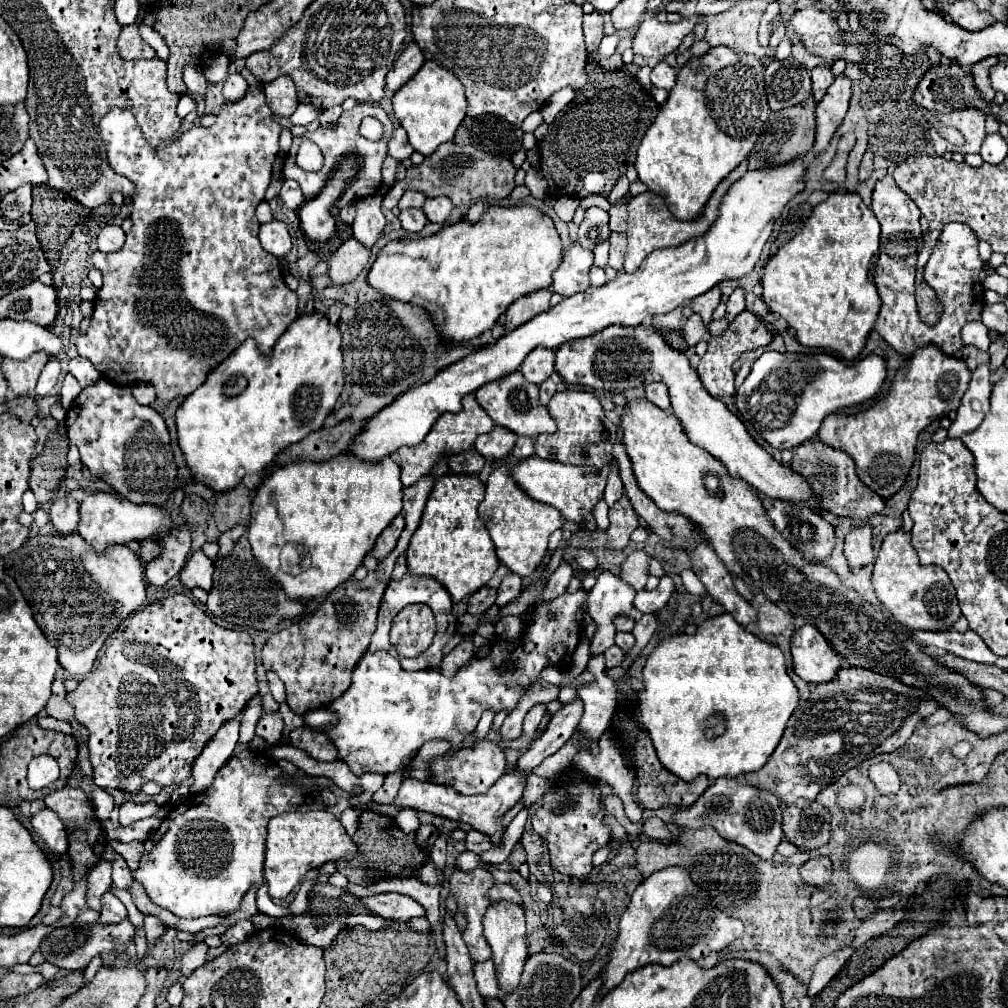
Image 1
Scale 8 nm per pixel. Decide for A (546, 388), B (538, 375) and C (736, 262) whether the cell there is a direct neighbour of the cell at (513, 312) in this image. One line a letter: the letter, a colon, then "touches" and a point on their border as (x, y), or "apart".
A: apart
B: apart
C: touches (528, 321)

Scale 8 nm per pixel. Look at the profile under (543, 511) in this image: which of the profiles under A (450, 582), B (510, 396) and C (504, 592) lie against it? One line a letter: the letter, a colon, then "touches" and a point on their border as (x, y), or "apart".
A: touches (485, 525)
B: apart
C: touches (517, 574)

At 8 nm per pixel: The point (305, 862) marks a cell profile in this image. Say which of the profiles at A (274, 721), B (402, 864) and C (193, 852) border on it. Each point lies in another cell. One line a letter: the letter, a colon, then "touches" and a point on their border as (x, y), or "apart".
A: apart
B: touches (354, 855)
C: touches (266, 837)

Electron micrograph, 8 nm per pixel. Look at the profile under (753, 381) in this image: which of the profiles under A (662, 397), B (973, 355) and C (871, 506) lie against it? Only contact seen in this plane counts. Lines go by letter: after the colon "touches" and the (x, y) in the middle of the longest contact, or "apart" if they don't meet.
A: apart
B: apart
C: touches (803, 441)

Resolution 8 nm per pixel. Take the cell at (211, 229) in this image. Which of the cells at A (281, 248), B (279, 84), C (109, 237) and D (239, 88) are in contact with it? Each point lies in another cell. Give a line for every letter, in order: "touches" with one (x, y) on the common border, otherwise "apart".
A: touches (265, 249)
B: touches (267, 102)
C: touches (116, 249)
D: touches (240, 97)

